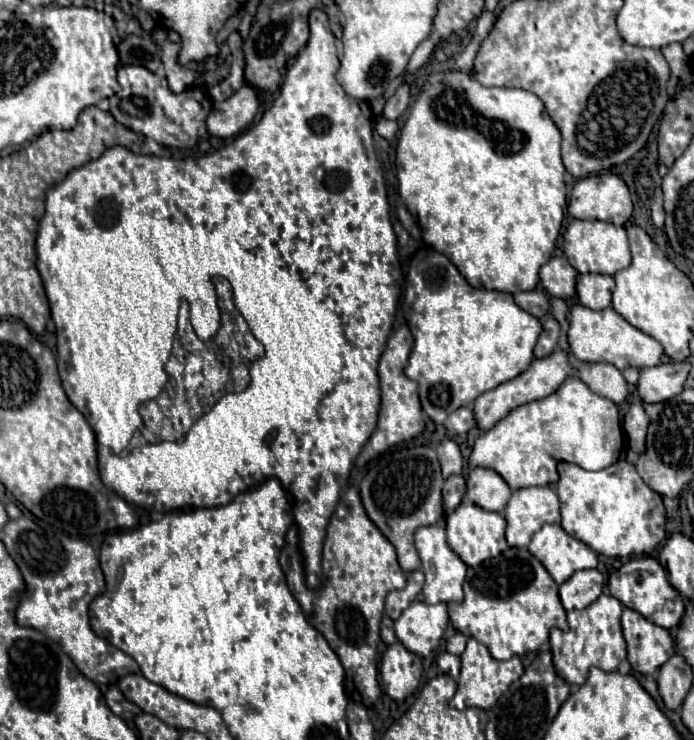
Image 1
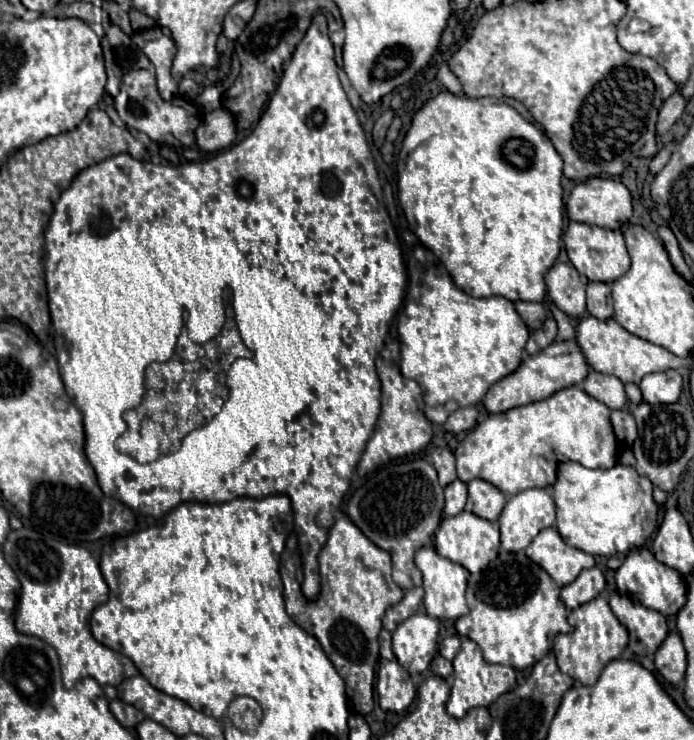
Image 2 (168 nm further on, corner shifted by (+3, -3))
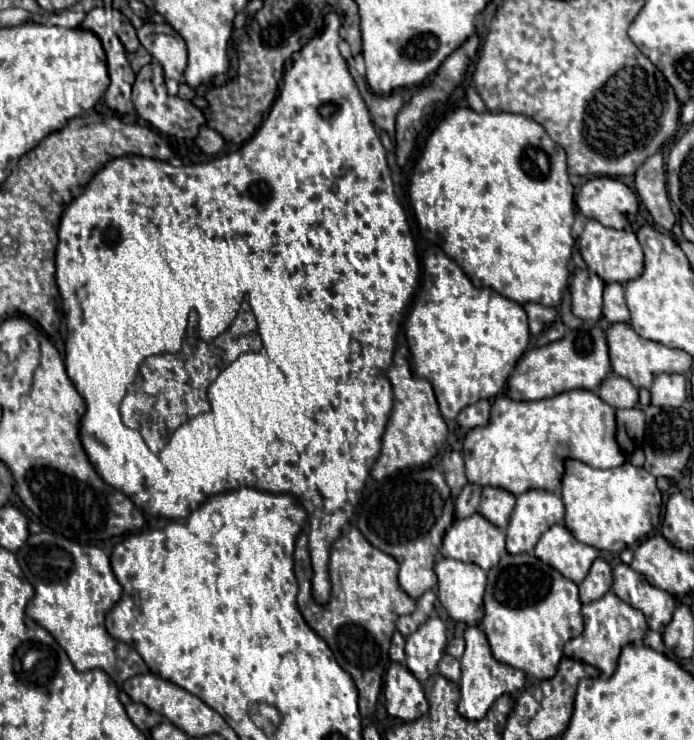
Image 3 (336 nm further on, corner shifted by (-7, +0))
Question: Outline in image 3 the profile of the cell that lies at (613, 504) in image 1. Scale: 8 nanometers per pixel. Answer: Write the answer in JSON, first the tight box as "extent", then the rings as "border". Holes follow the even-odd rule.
{"extent":[562,459,662,553],"border":[[[566,459],[564,467],[562,501],[566,507],[566,529],[578,541],[600,551],[620,553],[658,527],[662,495],[656,487],[656,477],[646,473],[644,467],[624,463],[616,469],[594,469],[576,459]]]}

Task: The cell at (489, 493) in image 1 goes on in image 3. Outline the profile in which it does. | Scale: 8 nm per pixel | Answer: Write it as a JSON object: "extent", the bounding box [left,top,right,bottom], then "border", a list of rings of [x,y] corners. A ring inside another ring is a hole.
{"extent":[478,487,516,529],"border":[[[484,487],[482,489],[482,505],[478,507],[478,513],[486,517],[490,523],[494,523],[498,529],[506,529],[510,513],[516,505],[516,497],[512,493],[506,493],[498,487]]]}

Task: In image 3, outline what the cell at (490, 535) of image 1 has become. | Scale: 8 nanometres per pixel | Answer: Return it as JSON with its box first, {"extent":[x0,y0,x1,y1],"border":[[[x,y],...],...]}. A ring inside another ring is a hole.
{"extent":[440,513,504,571],"border":[[[474,513],[474,517],[452,523],[446,531],[440,553],[448,559],[476,563],[488,571],[498,565],[504,553],[504,533],[480,513]]]}

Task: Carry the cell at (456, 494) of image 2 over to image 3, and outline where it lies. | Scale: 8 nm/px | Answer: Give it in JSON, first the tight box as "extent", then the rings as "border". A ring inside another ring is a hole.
{"extent":[456,483,482,519],"border":[[[468,483],[464,487],[464,491],[456,497],[456,519],[470,517],[470,515],[476,513],[478,503],[480,503],[480,493],[482,493],[482,487],[480,485]]]}

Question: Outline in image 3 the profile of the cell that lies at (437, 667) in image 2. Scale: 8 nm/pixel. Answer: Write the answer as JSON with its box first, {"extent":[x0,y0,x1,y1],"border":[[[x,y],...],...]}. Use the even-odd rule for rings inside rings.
{"extent":[438,653,460,683],"border":[[[448,653],[438,663],[438,671],[440,671],[440,675],[444,675],[452,683],[458,683],[460,681],[460,663],[458,663],[458,659],[454,659]]]}

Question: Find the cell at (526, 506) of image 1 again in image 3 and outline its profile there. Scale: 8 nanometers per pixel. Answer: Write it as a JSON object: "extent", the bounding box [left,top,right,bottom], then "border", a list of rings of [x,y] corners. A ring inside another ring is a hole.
{"extent":[506,489,564,555],"border":[[[530,489],[516,499],[506,527],[506,551],[510,555],[532,553],[540,535],[552,525],[562,523],[564,505],[556,493]]]}

